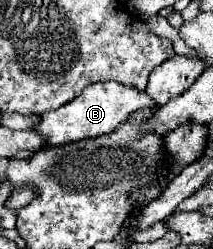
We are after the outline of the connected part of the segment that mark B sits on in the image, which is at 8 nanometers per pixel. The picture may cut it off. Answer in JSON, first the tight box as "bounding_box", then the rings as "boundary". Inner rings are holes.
{"bounding_box":[35,81,155,145],"boundary":[[[117,81],[95,83],[95,85],[85,87],[79,97],[65,103],[57,111],[47,111],[45,115],[41,115],[35,131],[41,133],[49,141],[49,145],[77,143],[77,141],[83,141],[83,139],[95,139],[99,135],[107,135],[117,125],[127,121],[135,111],[151,109],[151,107],[155,107],[155,101],[145,91],[139,91],[137,87],[123,85],[123,83],[117,83]]]}

